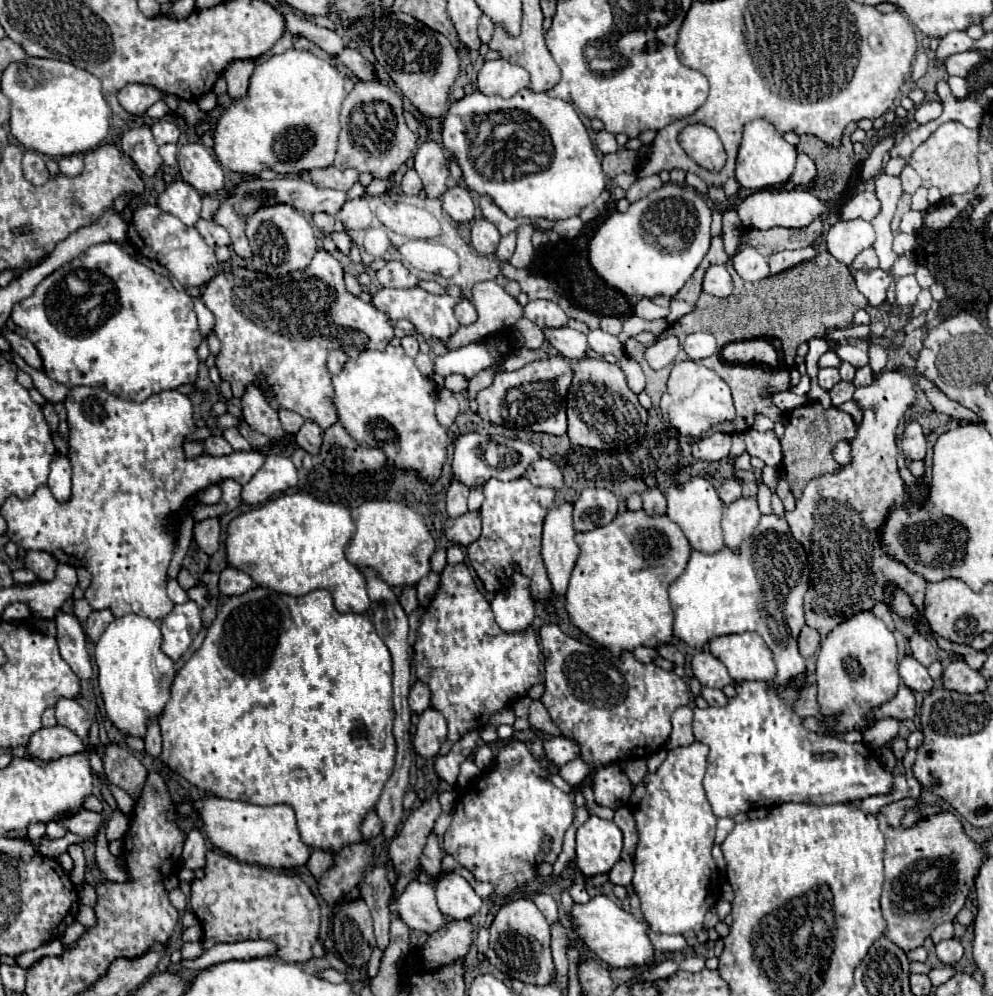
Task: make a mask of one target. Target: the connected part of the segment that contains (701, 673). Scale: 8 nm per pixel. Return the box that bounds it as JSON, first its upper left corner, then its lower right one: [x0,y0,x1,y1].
[692,650,732,688]

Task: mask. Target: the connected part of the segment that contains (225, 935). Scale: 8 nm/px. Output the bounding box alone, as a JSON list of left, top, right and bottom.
[190,852,320,962]

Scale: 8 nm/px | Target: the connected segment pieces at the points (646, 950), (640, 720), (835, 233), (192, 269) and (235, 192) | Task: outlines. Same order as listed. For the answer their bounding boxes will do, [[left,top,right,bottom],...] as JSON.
[[572,896,656,970],[540,624,688,776],[826,220,874,266],[128,206,218,288],[214,176,346,258]]

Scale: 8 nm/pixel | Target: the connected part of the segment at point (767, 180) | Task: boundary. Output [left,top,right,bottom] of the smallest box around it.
[736,120,796,190]

